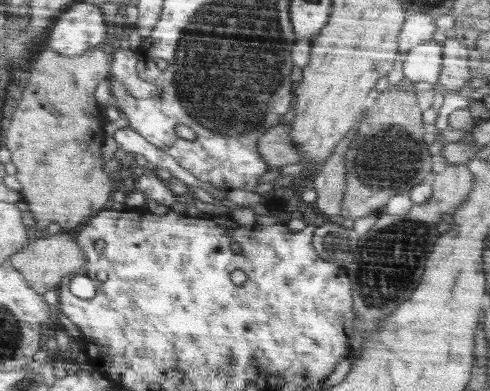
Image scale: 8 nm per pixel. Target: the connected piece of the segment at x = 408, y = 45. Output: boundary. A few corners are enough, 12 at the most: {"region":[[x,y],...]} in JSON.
{"region":[[426,14],[408,17],[399,35],[400,58],[433,38],[436,19]]}

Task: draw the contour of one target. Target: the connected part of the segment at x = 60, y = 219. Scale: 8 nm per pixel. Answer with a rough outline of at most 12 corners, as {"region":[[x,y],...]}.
{"region":[[52,48],[8,118],[42,234],[113,200],[97,89],[114,53]]}

